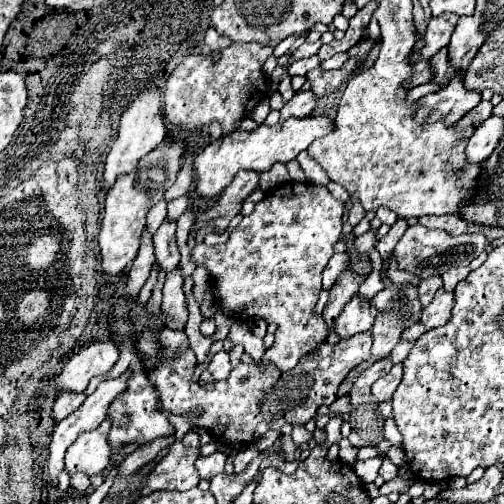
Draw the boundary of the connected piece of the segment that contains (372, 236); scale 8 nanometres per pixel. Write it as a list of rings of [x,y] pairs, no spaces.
[[[368,230],[366,234],[358,236],[356,242],[354,242],[354,246],[356,246],[358,252],[368,252],[370,248],[376,246],[376,232],[374,232],[374,230]]]

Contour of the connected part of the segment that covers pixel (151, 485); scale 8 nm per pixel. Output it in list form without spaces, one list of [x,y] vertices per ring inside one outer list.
[[[180,440],[172,444],[166,456],[143,477],[142,495],[162,490],[190,490],[198,484],[198,472],[194,460],[200,456],[200,448],[188,448]]]

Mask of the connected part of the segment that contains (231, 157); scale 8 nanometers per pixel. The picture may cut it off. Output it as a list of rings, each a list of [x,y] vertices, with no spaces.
[[[310,116],[310,118],[290,118],[286,120],[286,126],[276,124],[276,126],[258,126],[252,132],[246,130],[234,130],[232,134],[226,134],[224,138],[208,144],[194,160],[194,176],[196,176],[196,194],[204,198],[212,198],[224,190],[232,178],[236,176],[238,170],[254,170],[254,172],[264,172],[270,170],[274,162],[290,162],[296,158],[302,150],[310,146],[316,138],[322,138],[330,134],[336,128],[332,118],[326,116]]]

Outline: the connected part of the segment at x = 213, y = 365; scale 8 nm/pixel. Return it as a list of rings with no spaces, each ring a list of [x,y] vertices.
[[[220,350],[220,352],[218,352],[218,354],[216,354],[214,358],[212,358],[212,362],[210,362],[208,370],[212,372],[214,380],[226,380],[226,378],[230,376],[230,370],[232,370],[232,366],[230,366],[230,356],[228,356],[228,352]]]

